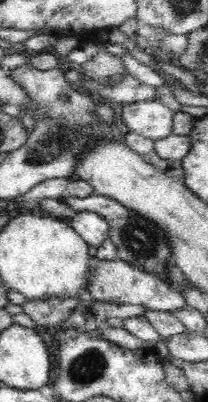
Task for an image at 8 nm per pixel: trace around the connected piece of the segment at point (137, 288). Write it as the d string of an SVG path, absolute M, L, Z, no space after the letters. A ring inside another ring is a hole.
M91 256L88 271L91 271L89 299L121 305L141 305L153 311L176 312L186 306L184 295L168 279L141 271L125 260L101 261Z

